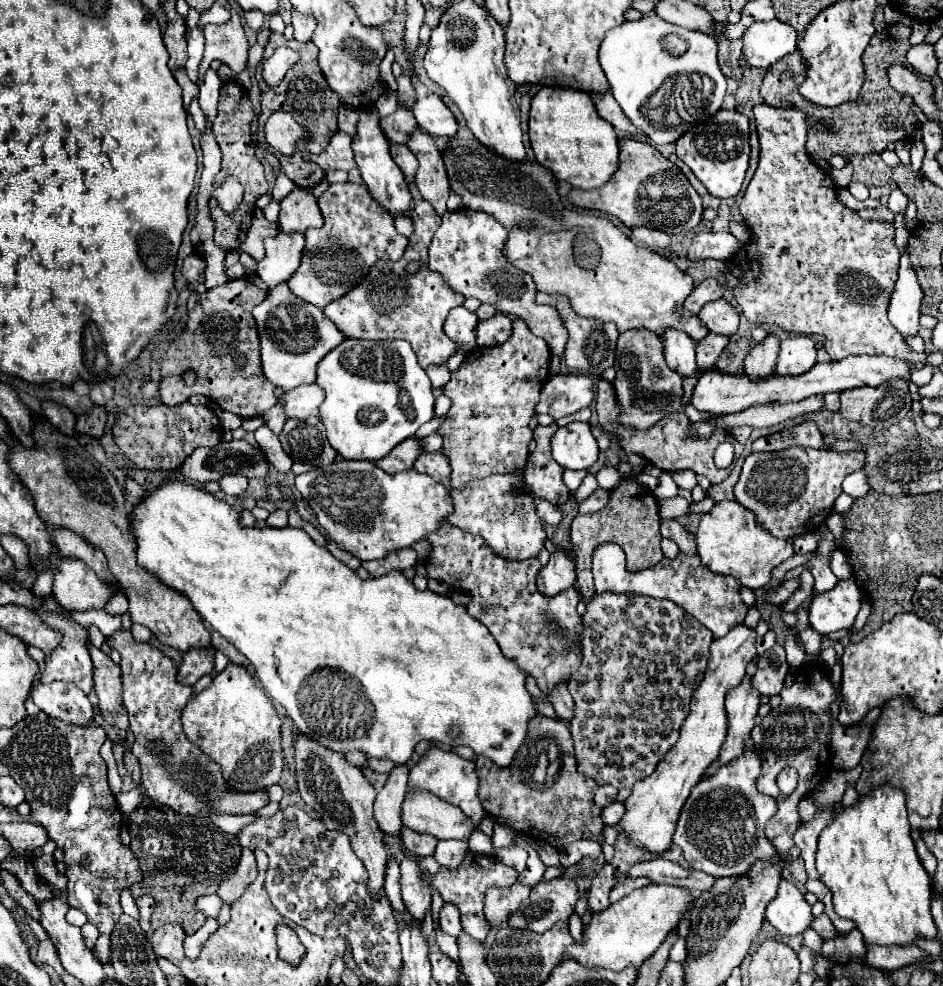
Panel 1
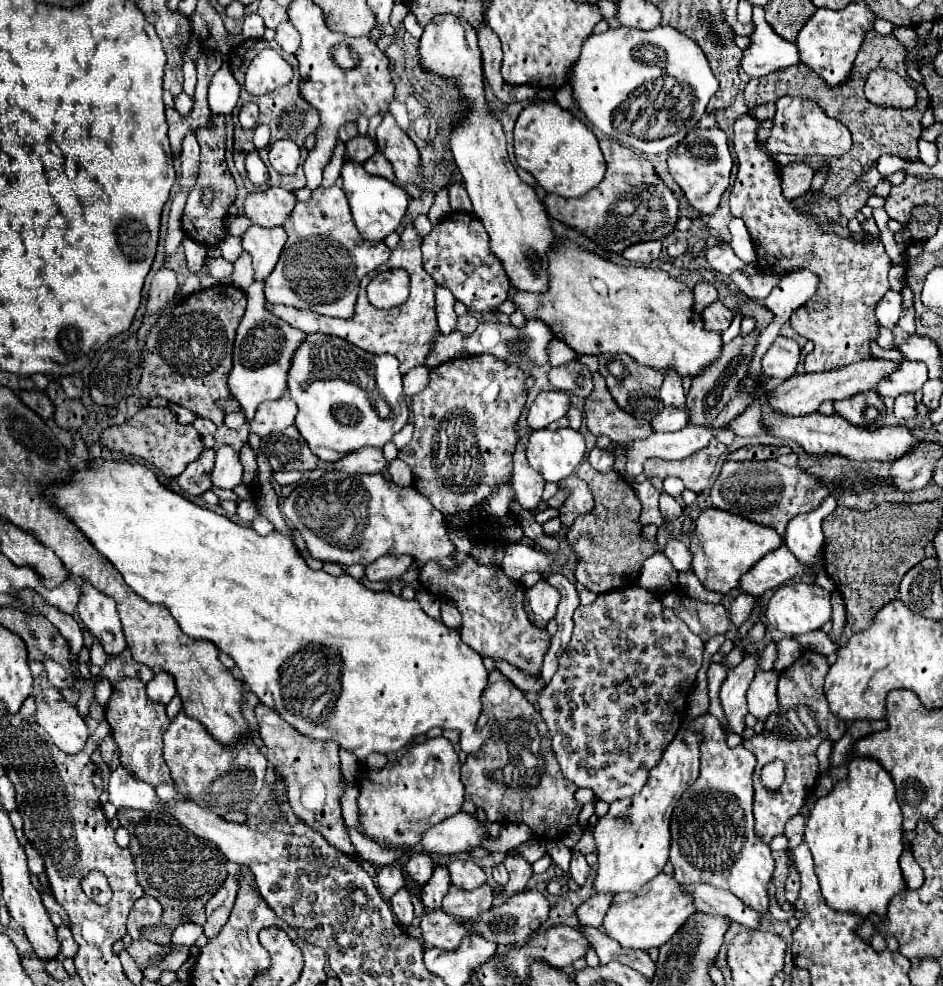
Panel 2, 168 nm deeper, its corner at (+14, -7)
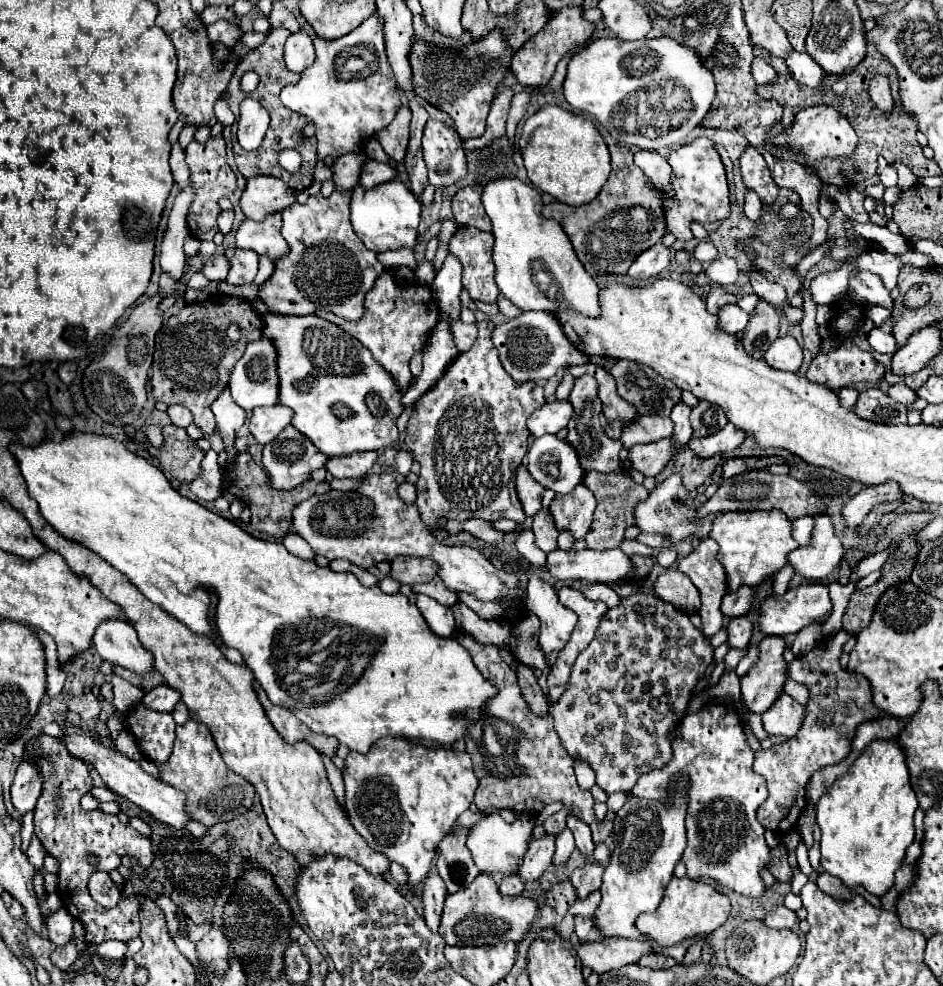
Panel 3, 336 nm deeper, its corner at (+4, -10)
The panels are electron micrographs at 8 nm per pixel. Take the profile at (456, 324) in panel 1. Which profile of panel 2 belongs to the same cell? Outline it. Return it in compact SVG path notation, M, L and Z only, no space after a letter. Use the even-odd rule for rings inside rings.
M438 285L436 287L436 319L438 319L438 327L440 327L440 333L448 335L452 331L456 331L456 313L454 313L454 295Z

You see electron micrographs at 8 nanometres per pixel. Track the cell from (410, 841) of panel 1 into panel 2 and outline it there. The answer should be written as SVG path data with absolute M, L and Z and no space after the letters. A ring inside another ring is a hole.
M414 853L406 865L408 875L418 883L418 885L426 885L430 875L432 875L432 861L426 853Z

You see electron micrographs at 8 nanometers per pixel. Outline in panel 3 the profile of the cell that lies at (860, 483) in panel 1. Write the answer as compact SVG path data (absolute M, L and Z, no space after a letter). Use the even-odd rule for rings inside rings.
M802 516L792 524L792 538L800 546L808 546L810 538L812 538L812 530L814 530L814 518L812 516Z

